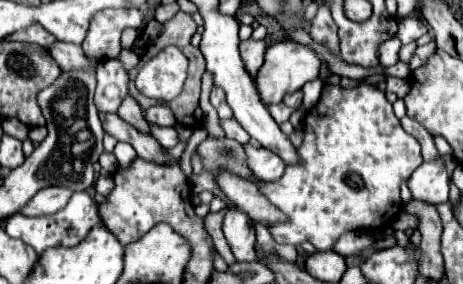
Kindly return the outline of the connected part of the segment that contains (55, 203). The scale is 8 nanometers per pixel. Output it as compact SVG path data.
M50 186L44 190L38 190L28 204L20 210L24 216L42 216L42 214L54 214L62 210L62 206L68 202L72 190L60 188L60 186Z

